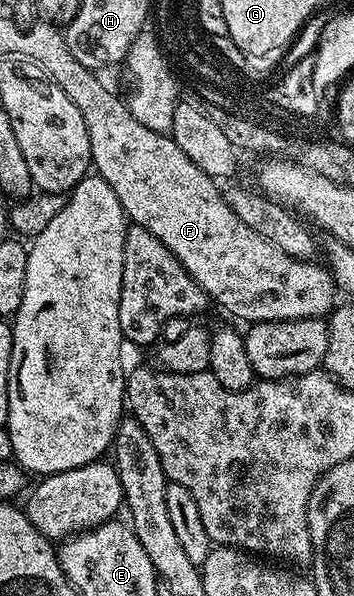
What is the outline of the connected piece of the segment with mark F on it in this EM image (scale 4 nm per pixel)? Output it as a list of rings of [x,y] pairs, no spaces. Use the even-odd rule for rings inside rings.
[[[52,22],[28,25],[24,29],[27,34],[26,55],[24,59],[35,62],[71,102],[79,114],[83,114],[83,122],[87,125],[87,138],[91,138],[92,167],[96,175],[102,176],[115,190],[115,198],[123,206],[126,217],[136,227],[146,228],[151,235],[159,238],[175,258],[191,274],[191,278],[209,295],[214,305],[226,308],[233,316],[241,320],[256,322],[258,320],[302,320],[303,318],[325,318],[333,311],[338,289],[333,283],[333,275],[324,263],[317,264],[313,260],[296,260],[291,254],[283,254],[279,246],[271,246],[267,238],[259,238],[255,230],[247,230],[247,225],[235,218],[235,210],[227,206],[224,195],[215,185],[214,177],[209,176],[173,141],[172,135],[149,130],[137,122],[131,114],[128,103],[121,100],[100,80],[94,69],[83,66],[67,50],[64,31]]]

